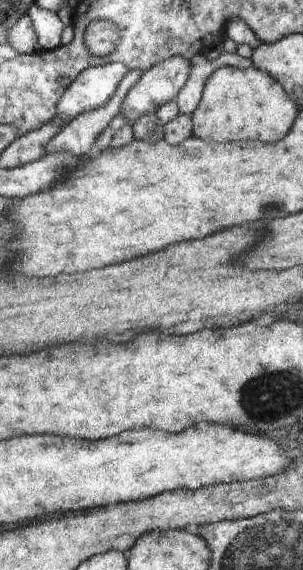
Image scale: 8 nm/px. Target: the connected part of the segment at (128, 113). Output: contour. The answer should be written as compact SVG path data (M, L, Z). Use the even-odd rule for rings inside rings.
M182 56L169 57L167 60L163 60L161 64L156 64L153 68L144 71L137 84L125 96L116 119L121 119L133 128L137 124L137 120L141 120L141 116L156 114L158 108L168 102L175 101L185 83L189 80L189 76L191 76L191 63Z

